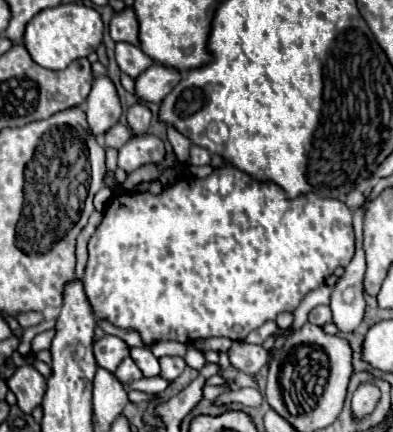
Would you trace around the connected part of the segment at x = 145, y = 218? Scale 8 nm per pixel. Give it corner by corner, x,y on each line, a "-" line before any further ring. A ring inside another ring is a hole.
220,166
206,178
186,176
180,182
164,188
160,194
152,192
126,192
116,194
108,208
104,210
104,218
98,224
96,232
88,242
88,264
84,272
84,292
92,310
98,318
112,322
118,328
132,328
140,332
146,344
160,340
176,340
176,342
196,342
212,336
226,336
230,340
244,340
252,330
262,326
266,320
276,320
280,312
294,312
300,300
314,288
322,286
326,276
330,276
338,266
348,266
354,254
354,228
352,228
352,210
336,200
336,198
320,198
316,194
300,194
298,198
288,198
284,190
274,182
260,182
246,172
234,166

